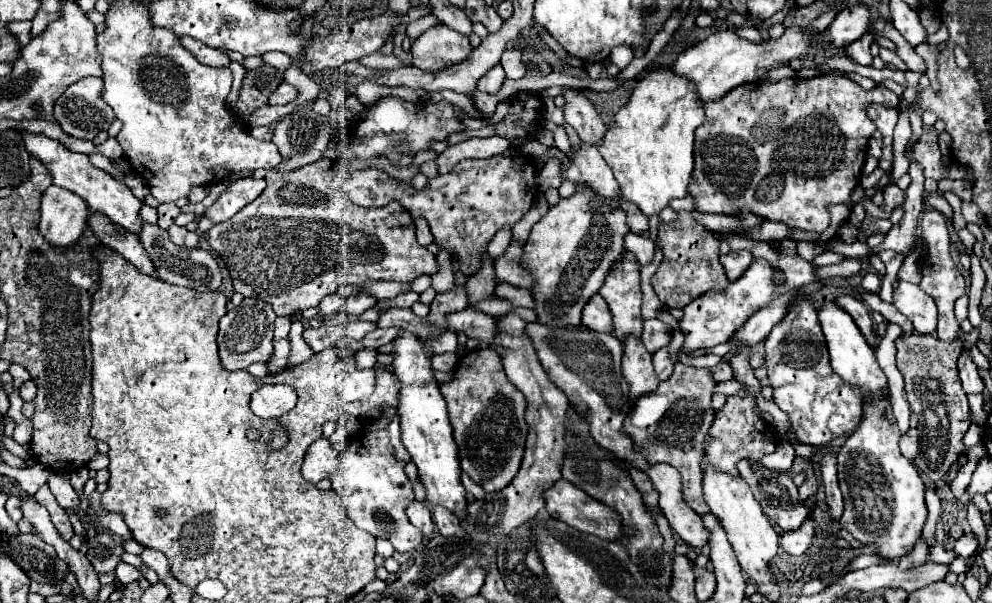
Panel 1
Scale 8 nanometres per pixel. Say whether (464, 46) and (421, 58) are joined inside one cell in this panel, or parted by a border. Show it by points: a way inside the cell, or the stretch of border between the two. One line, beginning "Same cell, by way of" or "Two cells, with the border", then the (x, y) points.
Same cell, by way of (445, 55)

